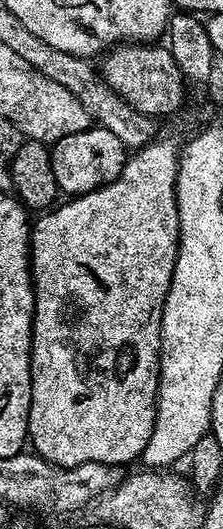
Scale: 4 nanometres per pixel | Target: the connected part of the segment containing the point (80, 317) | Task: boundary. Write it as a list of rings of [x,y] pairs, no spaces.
[[[158,137],[152,143],[140,148],[136,153],[130,154],[123,165],[123,173],[115,181],[103,185],[86,195],[70,198],[69,203],[62,202],[52,209],[38,214],[31,227],[29,236],[29,257],[33,268],[33,348],[31,349],[31,405],[29,406],[29,434],[28,442],[33,443],[32,450],[45,459],[48,463],[54,463],[56,467],[78,467],[84,463],[111,463],[114,465],[126,465],[134,459],[140,460],[147,441],[151,441],[151,429],[155,425],[155,413],[157,412],[157,372],[161,369],[161,318],[163,317],[163,305],[167,301],[167,293],[171,285],[171,277],[175,273],[175,261],[179,249],[179,209],[177,208],[177,169],[179,166],[179,147],[169,139]]]

